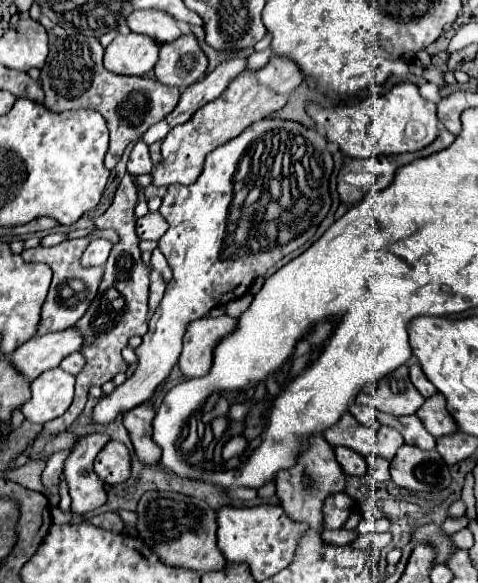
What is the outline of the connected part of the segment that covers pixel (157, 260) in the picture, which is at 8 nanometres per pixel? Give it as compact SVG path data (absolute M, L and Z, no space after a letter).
M158 247L152 251L152 261L150 261L150 267L152 267L152 269L160 269L160 271L162 271L164 281L170 281L170 279L172 279L172 269L170 269L170 265L168 265L166 257L162 255L162 251L160 251Z

